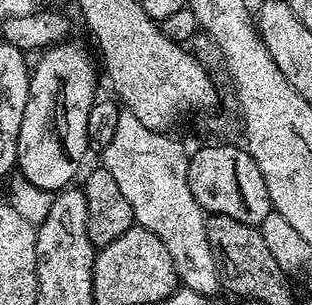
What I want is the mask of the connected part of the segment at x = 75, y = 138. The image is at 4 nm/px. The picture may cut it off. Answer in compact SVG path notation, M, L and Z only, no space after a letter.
M70 43L53 44L37 57L35 64L33 61L28 102L20 122L16 168L22 171L30 188L39 188L43 194L67 187L82 164L82 155L88 152L85 122L96 101L94 64L84 45Z

